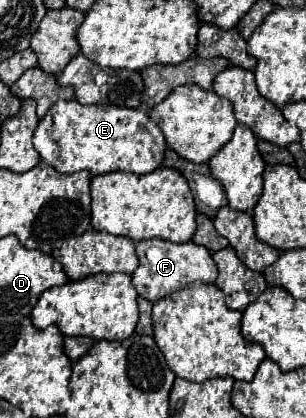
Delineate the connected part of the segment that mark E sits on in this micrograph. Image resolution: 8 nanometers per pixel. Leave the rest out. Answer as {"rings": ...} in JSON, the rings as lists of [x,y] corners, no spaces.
{"rings":[[[77,100],[55,102],[47,116],[39,122],[33,144],[41,154],[41,160],[61,174],[89,170],[93,176],[117,170],[133,174],[153,172],[163,164],[167,150],[163,132],[145,110],[103,104],[85,106]]]}

